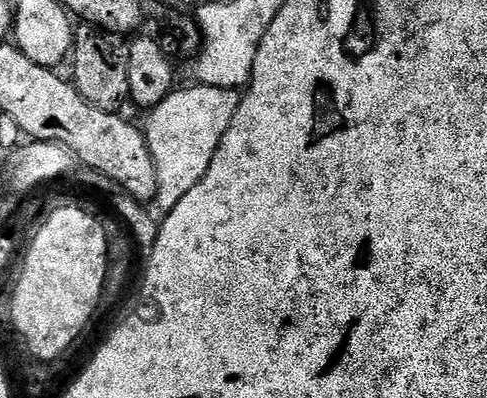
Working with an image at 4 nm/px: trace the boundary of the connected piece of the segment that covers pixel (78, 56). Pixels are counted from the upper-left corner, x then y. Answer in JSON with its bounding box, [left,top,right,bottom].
[70,23,131,113]

